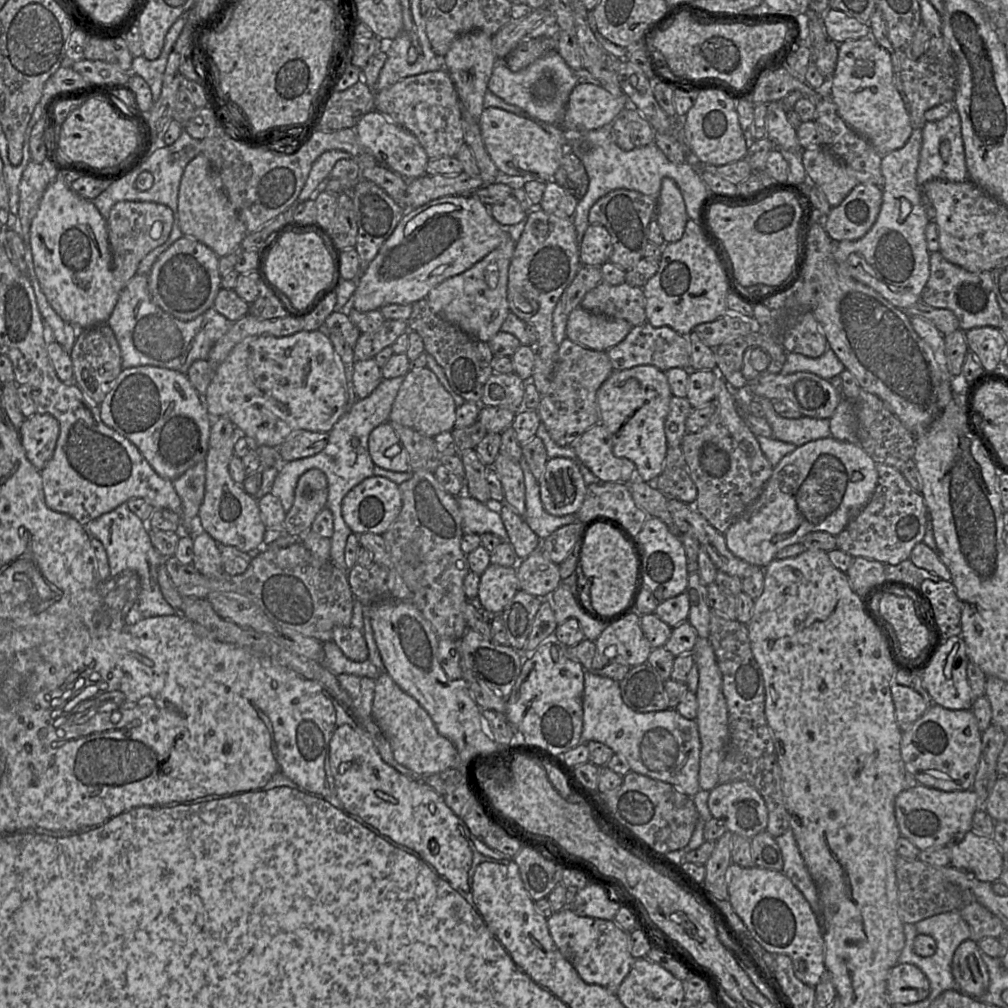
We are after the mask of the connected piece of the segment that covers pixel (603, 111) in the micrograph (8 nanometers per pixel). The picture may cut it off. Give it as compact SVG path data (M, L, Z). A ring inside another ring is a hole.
M579 82L570 94L560 126L567 131L609 127L628 103L624 94L613 96L599 84Z

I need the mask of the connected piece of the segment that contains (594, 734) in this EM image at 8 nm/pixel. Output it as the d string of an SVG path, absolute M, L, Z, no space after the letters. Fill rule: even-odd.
M586 671L581 743L591 741L605 744L615 754L624 756L632 772L669 783L689 797L693 797L701 790L699 786L701 742L695 720L686 719L673 708L654 712L634 711L624 703L618 681Z

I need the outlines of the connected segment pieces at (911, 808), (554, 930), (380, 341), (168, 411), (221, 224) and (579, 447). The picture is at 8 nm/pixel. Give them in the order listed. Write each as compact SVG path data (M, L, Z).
M919 784L900 792L895 799L894 808L901 836L922 851L951 846L972 831L972 819L977 811L977 795L973 790L945 792Z
M569 908L554 912L547 918L547 925L555 945L579 976L587 983L600 985L616 994L635 959L630 950L629 932L613 920L579 916Z
M386 320L372 333L361 334L353 347L356 361L368 360L387 347L391 347L403 334L408 334L405 320Z
M152 365L122 369L98 406L102 421L133 443L163 479L173 481L204 462L213 418L186 374Z
M204 154L197 155L185 167L179 186L177 213L182 233L212 249L219 258L241 250L241 242L248 231L227 198L217 172Z
M601 423L590 427L569 447L601 481L629 483L636 479L635 464L613 454L611 435Z

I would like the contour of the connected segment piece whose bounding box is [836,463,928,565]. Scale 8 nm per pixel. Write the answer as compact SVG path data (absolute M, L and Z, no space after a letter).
M876 463L878 481L864 508L836 536L837 548L852 557L896 565L908 560L914 546L923 541L928 511L920 492L911 487L895 467Z

